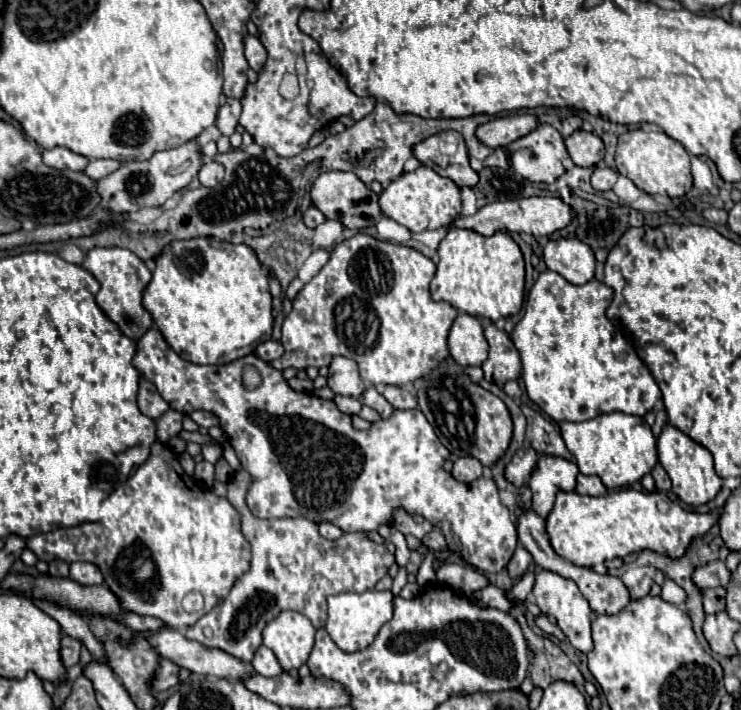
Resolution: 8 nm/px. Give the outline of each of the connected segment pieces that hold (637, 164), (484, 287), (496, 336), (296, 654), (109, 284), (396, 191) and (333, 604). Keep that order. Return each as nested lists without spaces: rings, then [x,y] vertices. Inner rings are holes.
[[[629,130],[619,136],[615,154],[616,170],[627,176],[637,188],[647,194],[665,194],[669,198],[679,198],[687,194],[693,186],[693,176],[689,170],[689,152],[673,138],[663,132]]]
[[[453,228],[439,244],[439,264],[431,280],[431,298],[449,302],[453,308],[491,322],[521,310],[525,294],[525,264],[519,246],[507,232],[485,238],[473,230]]]
[[[487,322],[485,338],[489,342],[489,358],[481,366],[485,372],[485,380],[497,386],[515,380],[521,372],[521,360],[509,334],[505,330],[497,330],[495,324]]]
[[[281,612],[263,630],[263,644],[273,650],[285,672],[301,668],[315,642],[315,628],[301,612]]]
[[[93,248],[87,252],[83,268],[89,270],[101,284],[101,290],[95,296],[99,308],[111,322],[119,326],[121,334],[137,342],[153,326],[151,314],[147,314],[141,304],[141,294],[151,280],[151,272],[147,270],[147,266],[127,248]]]
[[[419,166],[419,170],[401,174],[397,180],[393,180],[381,192],[379,206],[385,216],[393,218],[411,232],[439,230],[449,226],[461,214],[461,188],[453,180],[435,174],[429,166]]]
[[[369,590],[363,594],[355,594],[355,592],[345,592],[345,594],[333,594],[327,598],[329,604],[329,620],[327,620],[327,632],[331,636],[331,640],[343,650],[343,652],[357,652],[367,648],[373,638],[377,636],[377,632],[381,630],[381,626],[385,622],[391,620],[393,616],[393,594],[389,590],[385,592],[377,592],[377,590]]]

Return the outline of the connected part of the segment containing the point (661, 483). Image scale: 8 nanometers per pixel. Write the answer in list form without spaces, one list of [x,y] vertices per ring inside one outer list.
[[[657,464],[657,466],[653,468],[651,476],[655,478],[655,486],[657,486],[659,492],[669,492],[669,490],[671,490],[671,480],[669,480],[669,476],[667,476],[667,472],[663,470],[661,464]]]

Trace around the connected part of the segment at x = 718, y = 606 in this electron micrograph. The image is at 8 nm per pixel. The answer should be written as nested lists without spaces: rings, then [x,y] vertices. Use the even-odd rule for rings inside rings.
[[[707,588],[703,590],[703,608],[705,614],[717,614],[725,610],[725,588]]]

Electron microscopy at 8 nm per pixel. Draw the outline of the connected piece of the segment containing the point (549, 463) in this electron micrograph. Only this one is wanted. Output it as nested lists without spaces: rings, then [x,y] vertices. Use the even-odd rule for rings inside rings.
[[[541,456],[537,470],[529,478],[535,514],[539,514],[545,520],[555,502],[555,494],[575,490],[577,474],[579,474],[579,468],[575,466],[575,462]]]

